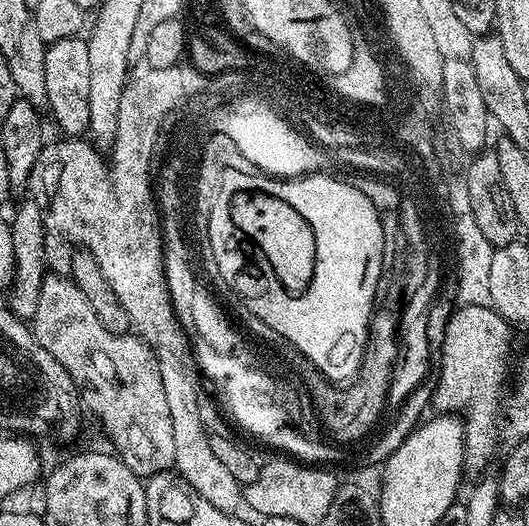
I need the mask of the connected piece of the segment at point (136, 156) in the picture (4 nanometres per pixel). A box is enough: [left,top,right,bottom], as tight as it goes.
[26,67,190,363]

